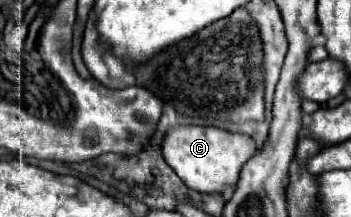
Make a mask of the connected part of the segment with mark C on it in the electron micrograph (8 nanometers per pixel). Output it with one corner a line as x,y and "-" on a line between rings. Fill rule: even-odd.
179,126
171,128
163,140
165,162
181,180
201,194
227,194
235,188
243,164
255,156
257,146
247,134
233,134
213,126

